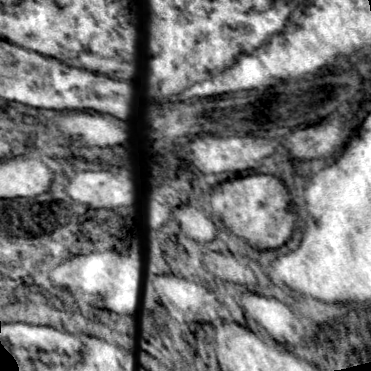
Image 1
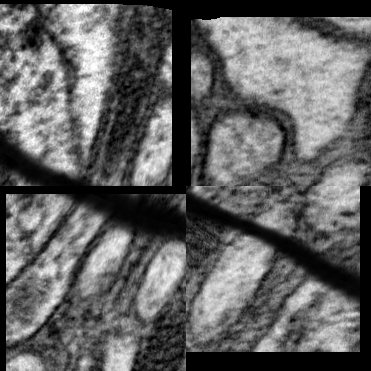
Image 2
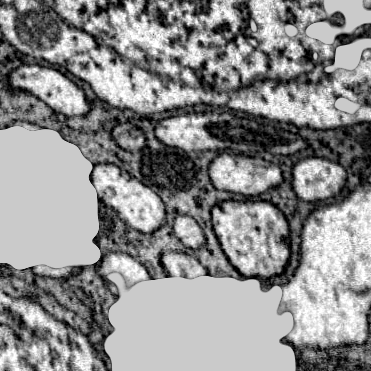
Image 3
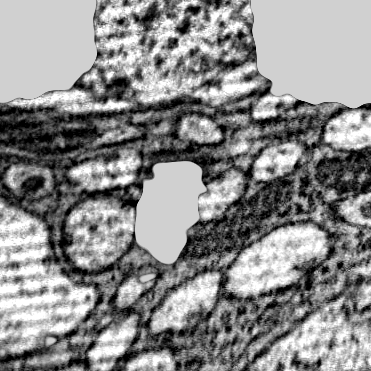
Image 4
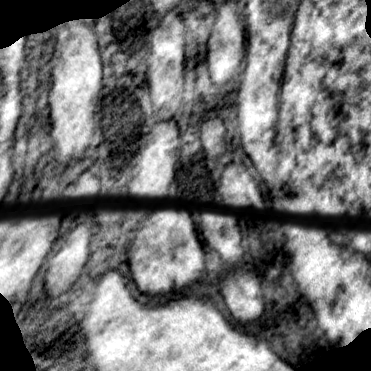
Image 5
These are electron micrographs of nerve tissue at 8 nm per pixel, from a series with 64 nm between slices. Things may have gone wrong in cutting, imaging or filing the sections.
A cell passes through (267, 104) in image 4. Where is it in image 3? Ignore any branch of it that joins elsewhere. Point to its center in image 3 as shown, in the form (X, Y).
(52, 87)

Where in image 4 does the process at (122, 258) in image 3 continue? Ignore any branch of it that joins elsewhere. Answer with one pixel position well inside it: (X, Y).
(191, 302)

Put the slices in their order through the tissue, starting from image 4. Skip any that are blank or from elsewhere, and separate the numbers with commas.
4, 1, 2, 5, 3

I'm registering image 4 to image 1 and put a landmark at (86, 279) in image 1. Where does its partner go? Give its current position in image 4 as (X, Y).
(323, 245)

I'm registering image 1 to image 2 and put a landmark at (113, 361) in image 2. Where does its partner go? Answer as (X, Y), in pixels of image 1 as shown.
(2, 177)

